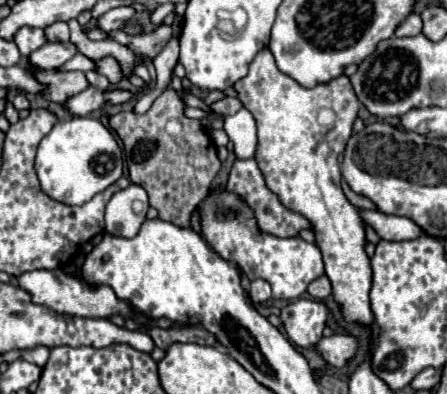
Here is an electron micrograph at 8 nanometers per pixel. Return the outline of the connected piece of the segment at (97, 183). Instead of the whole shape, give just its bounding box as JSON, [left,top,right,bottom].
[36,117,122,205]

